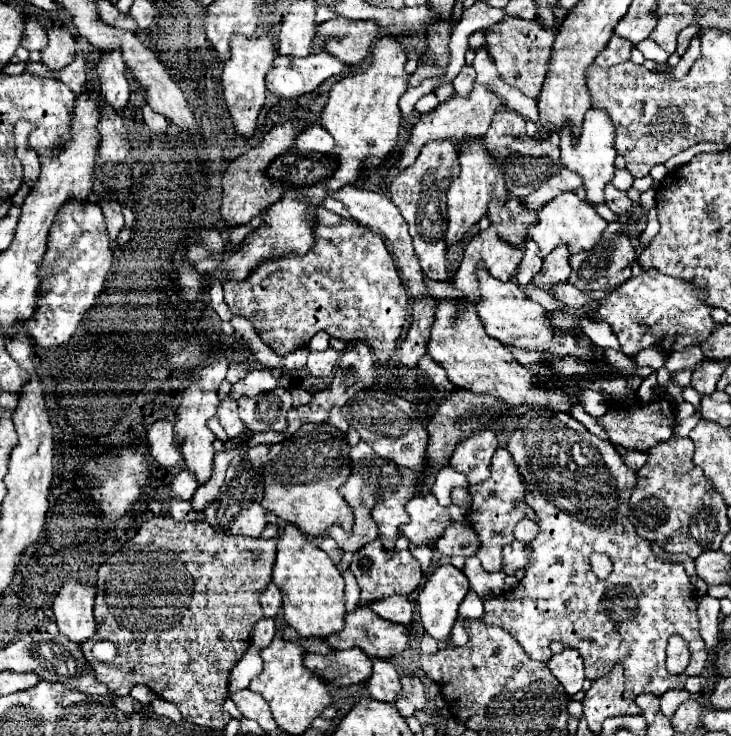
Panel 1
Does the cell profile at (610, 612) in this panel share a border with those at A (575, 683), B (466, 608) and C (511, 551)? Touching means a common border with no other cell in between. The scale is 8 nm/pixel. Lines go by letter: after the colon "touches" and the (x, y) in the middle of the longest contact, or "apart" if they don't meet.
A: touches (581, 657)
B: touches (483, 608)
C: touches (529, 556)

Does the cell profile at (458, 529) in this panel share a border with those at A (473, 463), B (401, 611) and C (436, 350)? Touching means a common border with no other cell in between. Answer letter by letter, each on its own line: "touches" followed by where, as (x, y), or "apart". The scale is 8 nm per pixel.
A: apart
B: apart
C: apart

